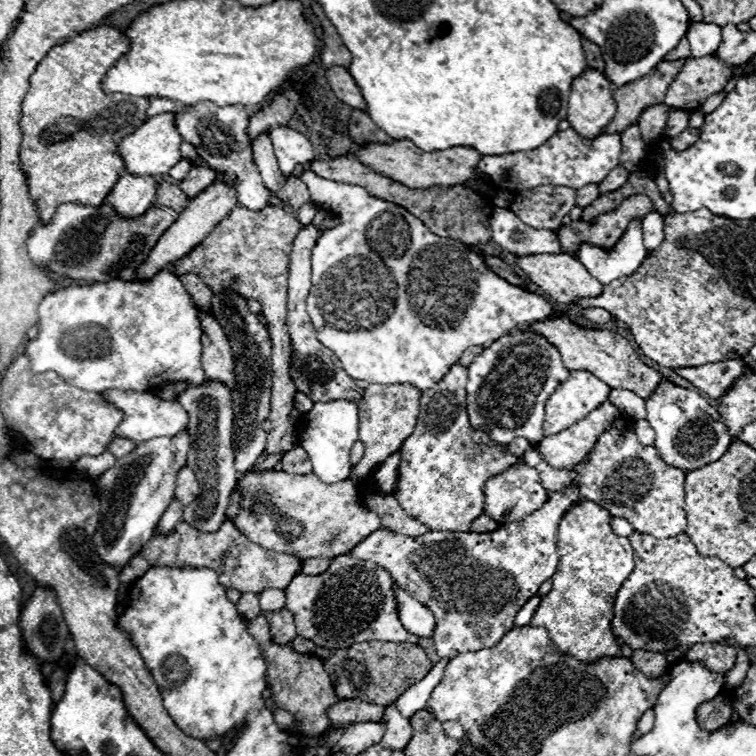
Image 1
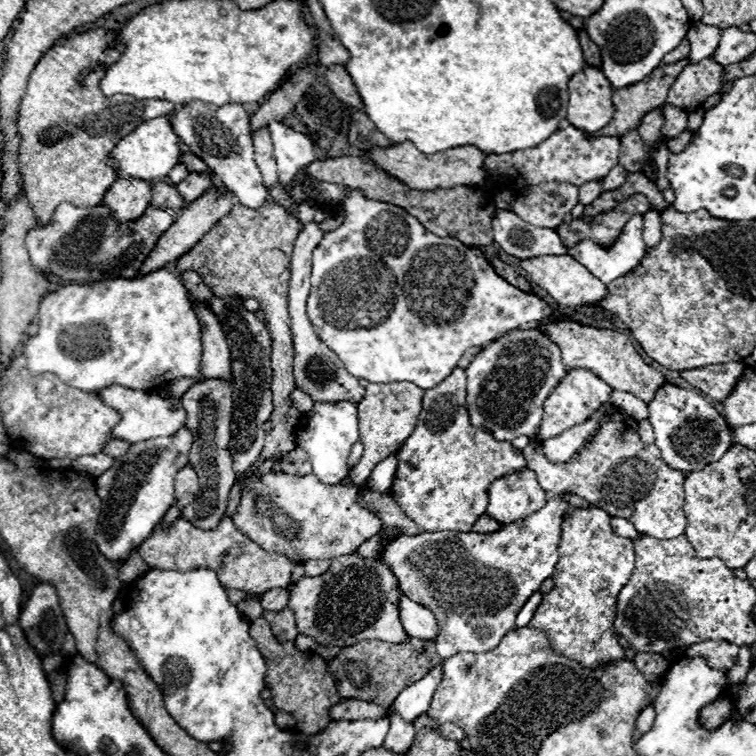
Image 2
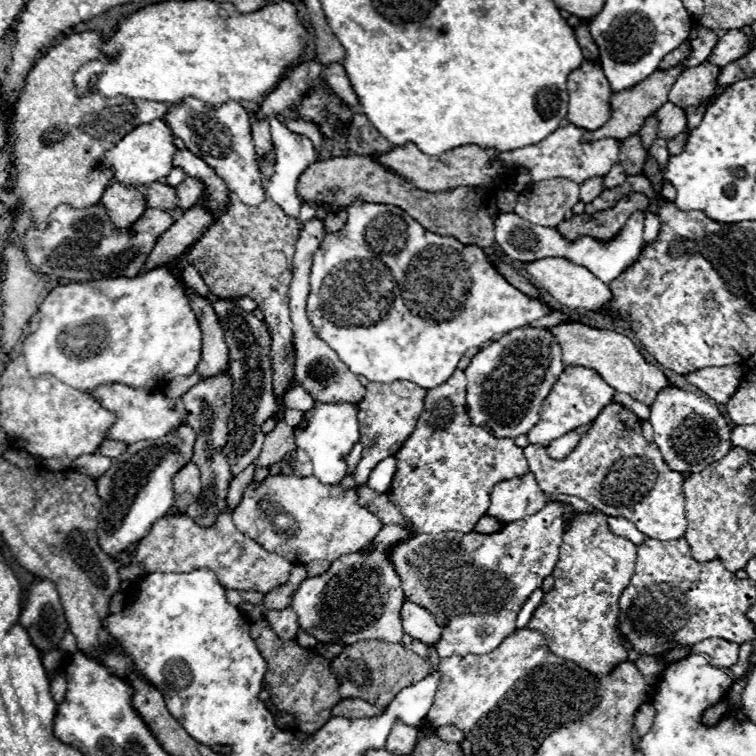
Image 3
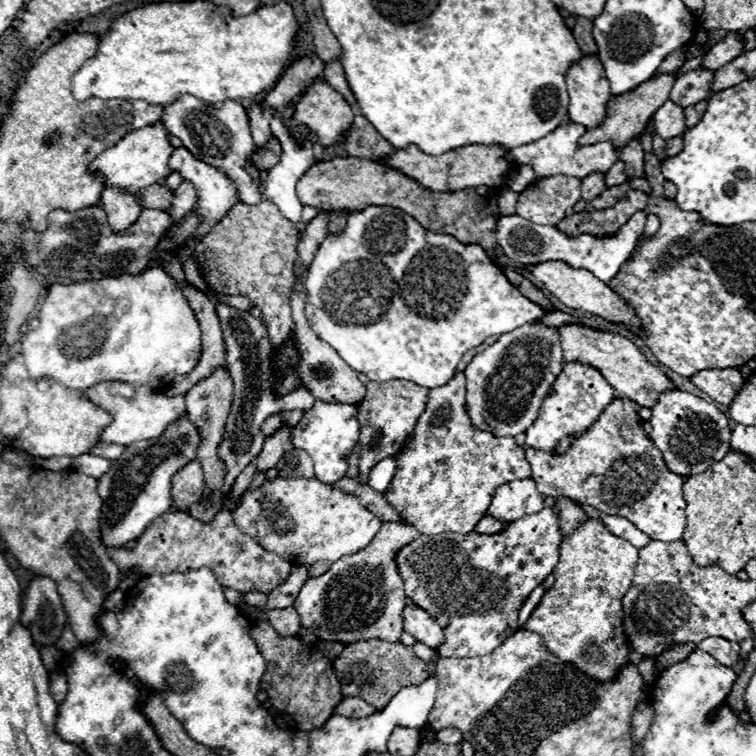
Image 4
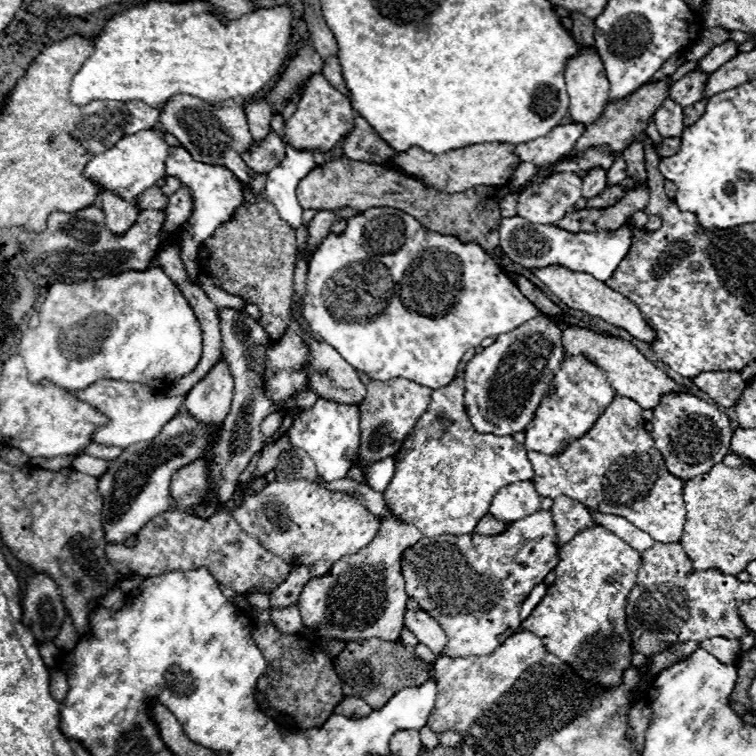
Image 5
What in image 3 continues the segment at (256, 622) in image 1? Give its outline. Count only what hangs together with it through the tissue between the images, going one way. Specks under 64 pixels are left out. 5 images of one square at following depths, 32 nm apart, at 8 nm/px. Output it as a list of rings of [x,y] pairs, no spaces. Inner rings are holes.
[[[264,618],[252,622],[250,636],[254,638],[264,660],[268,662],[268,670],[264,674],[264,688],[270,692],[272,704],[278,710],[292,714],[298,730],[306,734],[314,734],[316,730],[320,730],[332,718],[332,706],[342,700],[342,696],[338,694],[338,682],[330,672],[330,662],[312,648],[300,648],[296,640],[282,642]]]

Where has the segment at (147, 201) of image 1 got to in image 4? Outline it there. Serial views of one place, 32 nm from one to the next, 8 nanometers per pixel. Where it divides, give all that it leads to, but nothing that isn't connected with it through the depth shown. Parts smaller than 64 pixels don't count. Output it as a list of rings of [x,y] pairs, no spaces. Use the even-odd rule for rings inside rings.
[[[106,188],[100,198],[100,206],[106,210],[108,224],[112,230],[120,232],[130,228],[134,220],[138,220],[142,212],[142,192],[126,194],[122,188]]]

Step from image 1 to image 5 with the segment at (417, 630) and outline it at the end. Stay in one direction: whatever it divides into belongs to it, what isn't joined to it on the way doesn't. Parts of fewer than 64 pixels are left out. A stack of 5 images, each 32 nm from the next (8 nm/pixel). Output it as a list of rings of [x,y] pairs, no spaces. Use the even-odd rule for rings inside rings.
[[[408,608],[406,618],[404,618],[404,628],[410,630],[418,638],[420,644],[426,644],[436,656],[440,656],[446,644],[446,634],[428,612]]]

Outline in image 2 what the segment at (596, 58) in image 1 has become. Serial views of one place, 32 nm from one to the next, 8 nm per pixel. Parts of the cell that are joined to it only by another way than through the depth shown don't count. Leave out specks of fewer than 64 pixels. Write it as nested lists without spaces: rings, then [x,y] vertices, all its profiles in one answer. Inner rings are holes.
[[[578,30],[578,38],[580,38],[580,46],[582,46],[582,52],[584,52],[584,58],[590,66],[596,66],[602,70],[602,54],[600,54],[600,48],[586,36],[584,30]]]

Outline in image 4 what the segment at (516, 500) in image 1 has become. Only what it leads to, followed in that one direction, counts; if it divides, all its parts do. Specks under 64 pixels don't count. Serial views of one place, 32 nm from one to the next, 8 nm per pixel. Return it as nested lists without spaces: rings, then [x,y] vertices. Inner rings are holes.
[[[530,478],[514,480],[498,486],[498,490],[492,496],[492,504],[488,508],[488,514],[492,518],[502,518],[502,522],[514,522],[524,516],[536,514],[544,508],[544,498],[538,494],[536,482]]]

